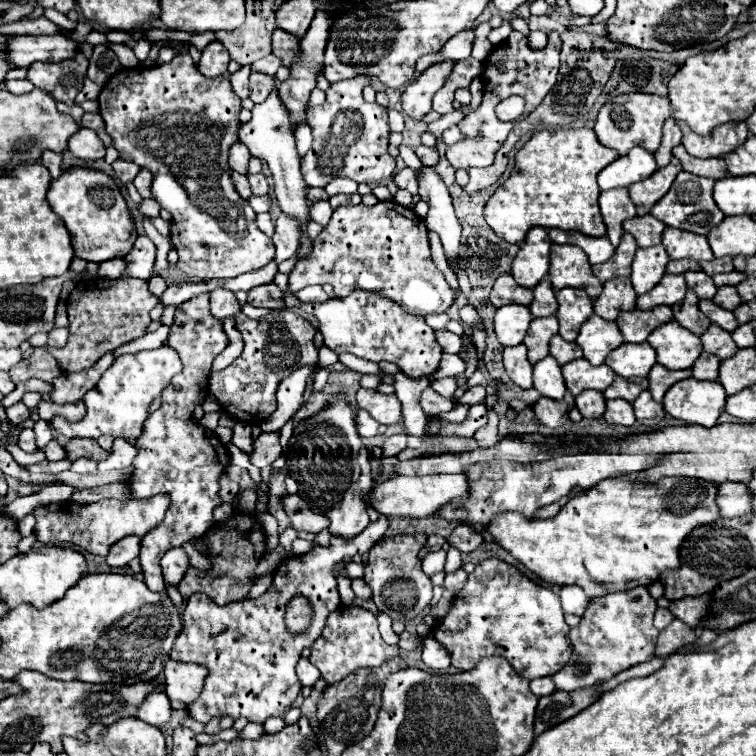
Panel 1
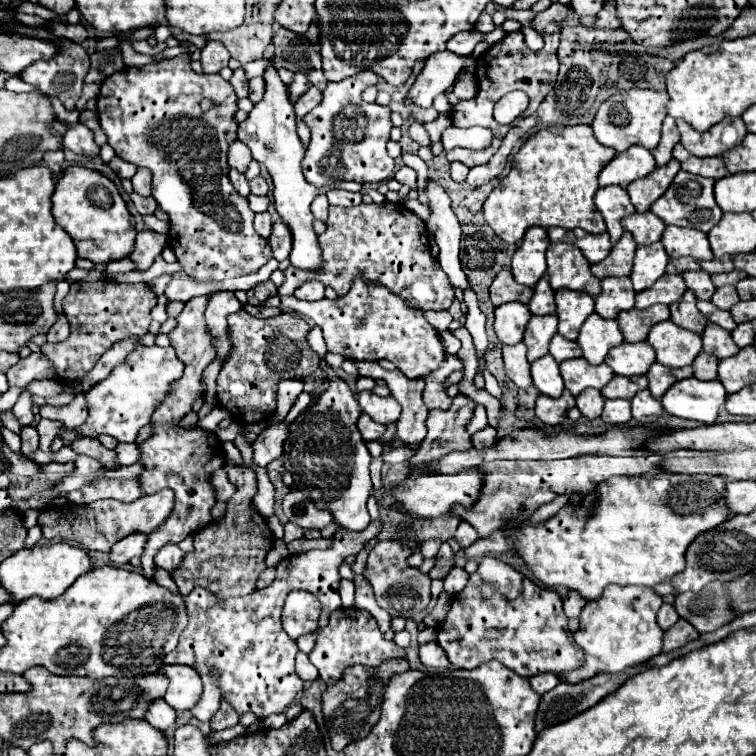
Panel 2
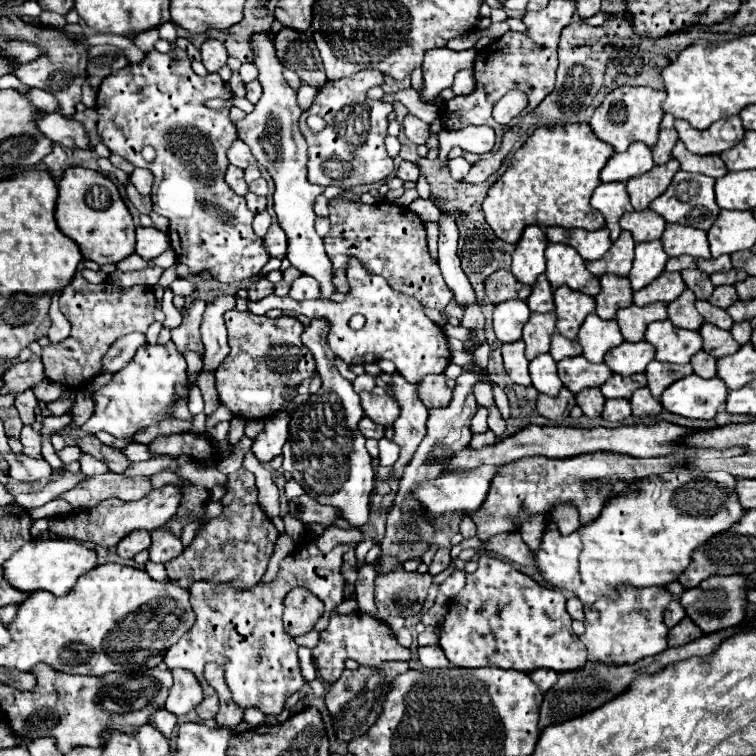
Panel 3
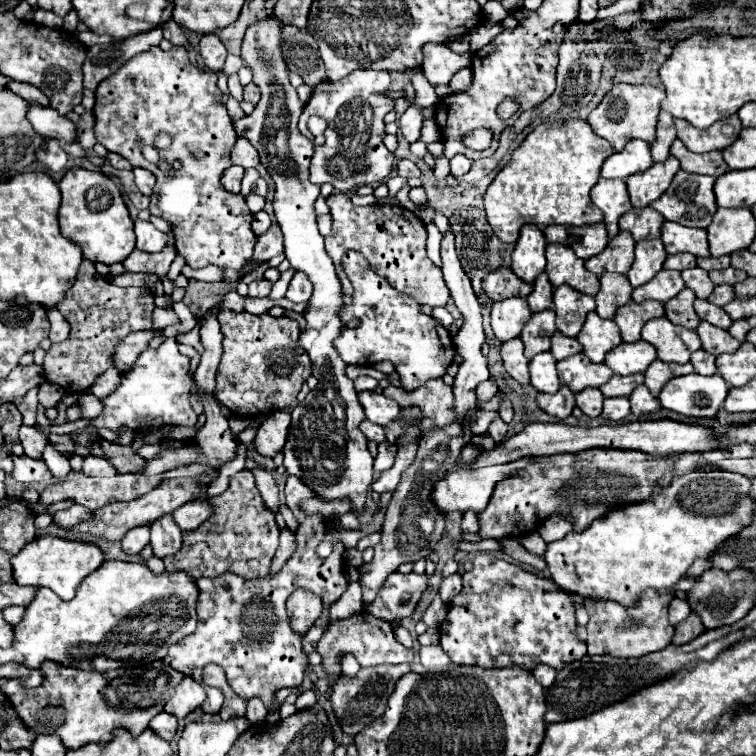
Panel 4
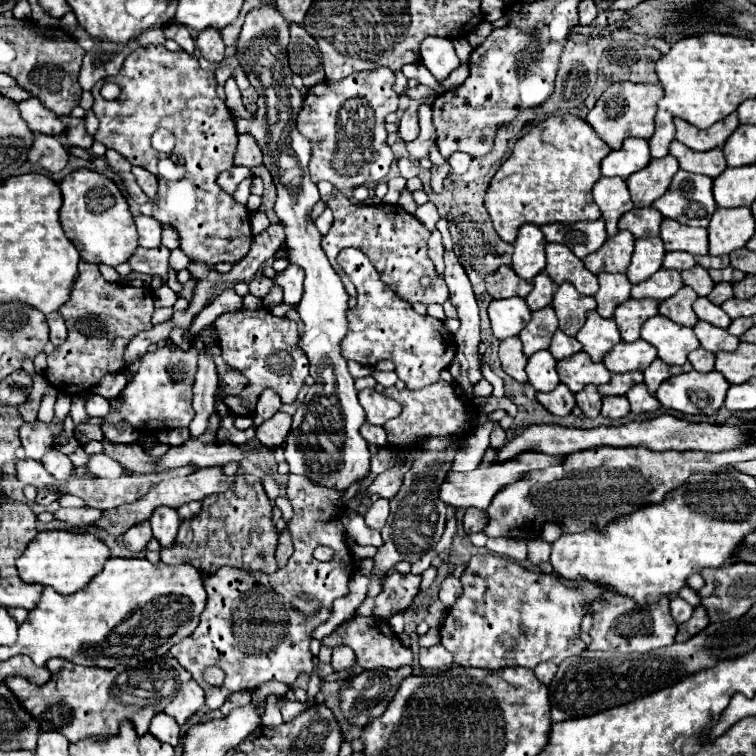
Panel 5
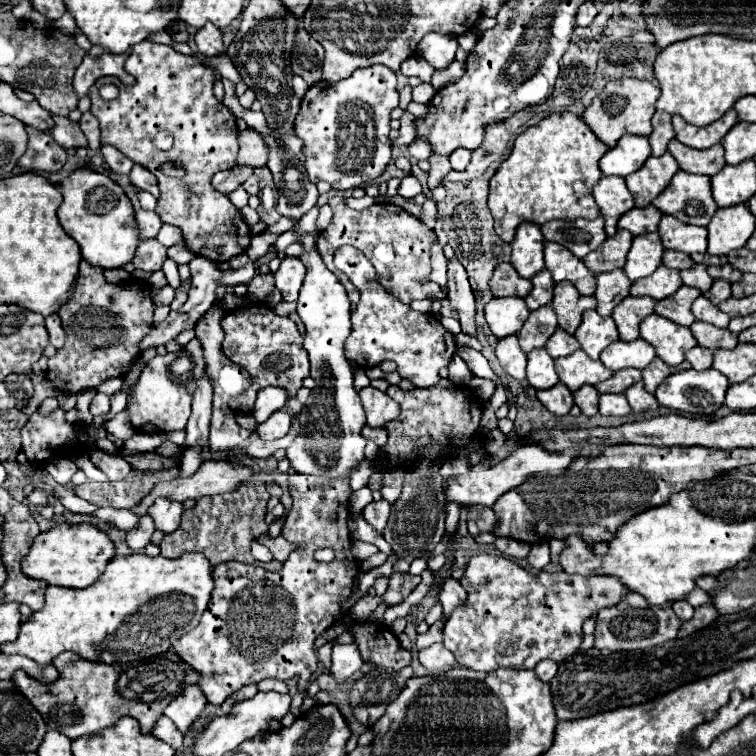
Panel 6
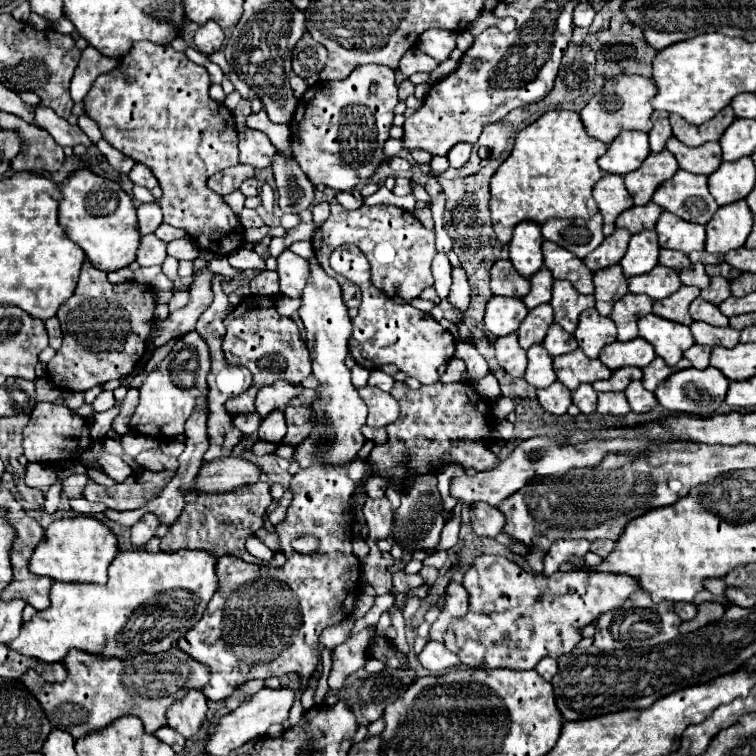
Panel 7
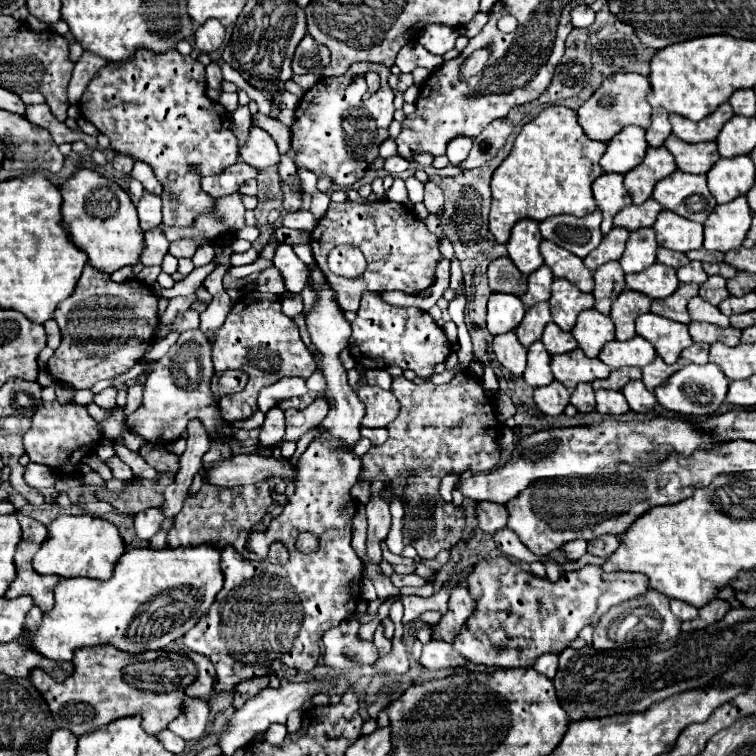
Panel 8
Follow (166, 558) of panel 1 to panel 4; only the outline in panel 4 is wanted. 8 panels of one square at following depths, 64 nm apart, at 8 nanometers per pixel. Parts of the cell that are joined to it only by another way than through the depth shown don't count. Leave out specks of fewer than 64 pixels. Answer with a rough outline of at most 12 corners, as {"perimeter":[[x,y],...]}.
{"perimeter":[[172,514],[150,524],[158,558],[180,550],[182,530]]}

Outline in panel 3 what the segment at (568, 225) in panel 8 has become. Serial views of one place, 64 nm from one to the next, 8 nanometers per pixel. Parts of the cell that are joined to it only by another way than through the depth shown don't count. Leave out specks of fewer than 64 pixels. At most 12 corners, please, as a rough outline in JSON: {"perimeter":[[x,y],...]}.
{"perimeter":[[546,228],[550,242],[572,246],[584,260],[610,248],[608,228]]}

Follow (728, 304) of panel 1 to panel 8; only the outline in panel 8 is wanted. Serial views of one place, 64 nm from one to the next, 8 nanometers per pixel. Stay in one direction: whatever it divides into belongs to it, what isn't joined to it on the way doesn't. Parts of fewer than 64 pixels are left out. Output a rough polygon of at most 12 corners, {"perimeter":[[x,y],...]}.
{"perimeter":[[708,276],[700,286],[700,296],[718,306],[728,298],[726,280]]}

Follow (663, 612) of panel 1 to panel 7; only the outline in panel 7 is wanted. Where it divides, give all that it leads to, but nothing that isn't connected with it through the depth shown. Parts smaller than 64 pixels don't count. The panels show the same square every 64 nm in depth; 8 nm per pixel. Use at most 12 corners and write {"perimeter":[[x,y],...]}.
{"perimeter":[[684,602],[674,604],[674,612],[682,620],[692,620],[696,616],[694,604]]}

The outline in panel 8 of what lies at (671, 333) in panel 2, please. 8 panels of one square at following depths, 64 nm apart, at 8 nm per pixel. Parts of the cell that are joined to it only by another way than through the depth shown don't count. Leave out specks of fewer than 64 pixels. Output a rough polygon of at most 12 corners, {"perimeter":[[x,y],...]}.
{"perimeter":[[638,316],[636,334],[654,344],[666,364],[692,344],[686,324]]}

